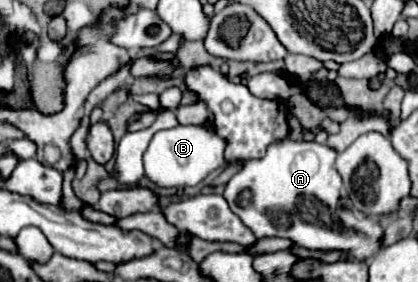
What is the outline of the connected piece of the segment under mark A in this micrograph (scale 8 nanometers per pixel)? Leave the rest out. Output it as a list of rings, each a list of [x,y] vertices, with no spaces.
[[[277,141],[267,149],[265,157],[247,161],[243,169],[233,175],[233,179],[225,187],[223,197],[229,203],[231,211],[243,221],[243,225],[247,225],[255,233],[255,237],[287,237],[295,245],[305,249],[341,249],[345,255],[367,261],[381,249],[383,227],[375,217],[361,217],[355,215],[351,209],[339,205],[343,183],[341,175],[335,171],[335,157],[337,153],[331,147],[321,145],[317,141]]]

